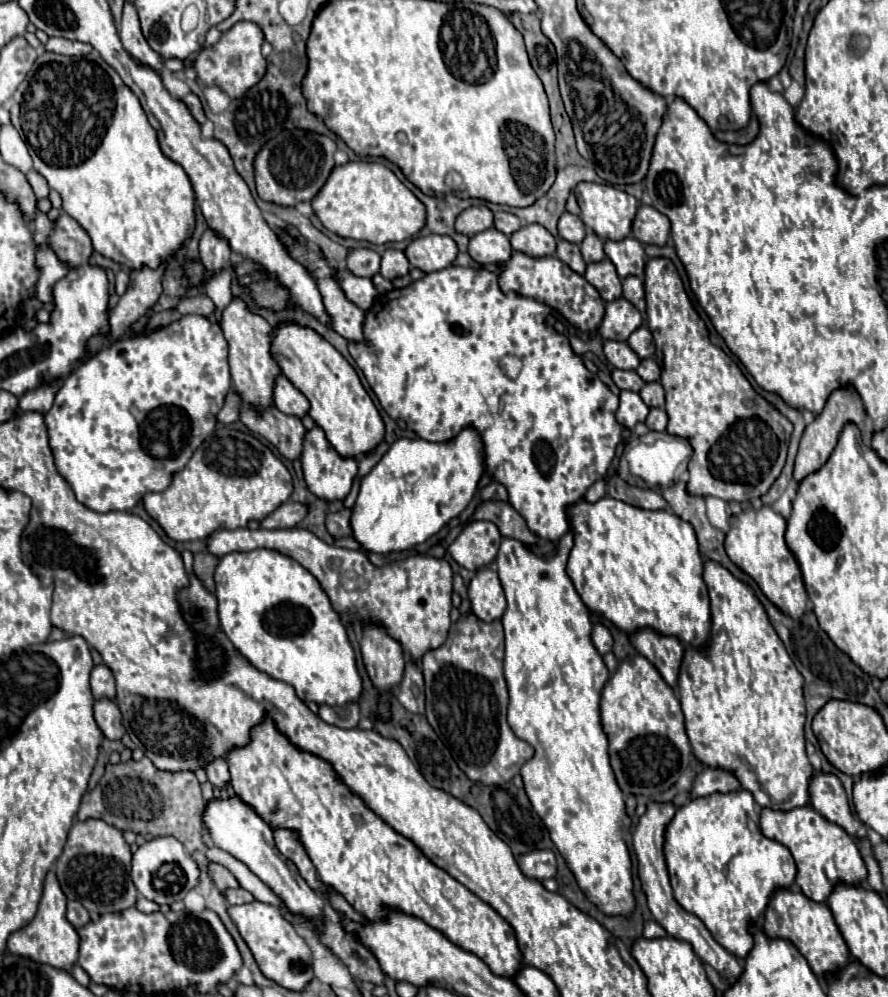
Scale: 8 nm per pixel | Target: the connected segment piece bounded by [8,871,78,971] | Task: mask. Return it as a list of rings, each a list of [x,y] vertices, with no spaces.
[[[48,871],[48,875],[46,875],[42,899],[38,903],[38,911],[36,911],[34,919],[26,927],[14,931],[8,937],[8,951],[14,955],[30,957],[38,963],[48,963],[52,967],[66,969],[66,971],[70,971],[70,967],[76,963],[76,959],[78,959],[78,933],[66,921],[66,897],[58,885],[54,871]]]

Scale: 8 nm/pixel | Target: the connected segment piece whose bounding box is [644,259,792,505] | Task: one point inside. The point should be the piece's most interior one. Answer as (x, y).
(740, 442)

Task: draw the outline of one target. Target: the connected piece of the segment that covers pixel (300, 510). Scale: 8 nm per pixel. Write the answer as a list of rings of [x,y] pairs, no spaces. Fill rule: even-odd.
[[[286,501],[274,513],[270,513],[270,517],[266,517],[260,525],[264,529],[290,529],[296,527],[304,519],[304,515],[306,515],[306,507],[302,503]]]

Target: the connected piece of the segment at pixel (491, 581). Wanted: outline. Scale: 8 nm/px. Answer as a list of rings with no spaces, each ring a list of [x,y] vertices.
[[[484,567],[476,571],[476,575],[468,585],[468,597],[474,615],[486,623],[500,619],[506,611],[504,589],[500,585],[496,569],[492,567]]]

